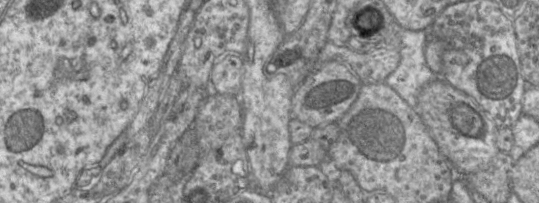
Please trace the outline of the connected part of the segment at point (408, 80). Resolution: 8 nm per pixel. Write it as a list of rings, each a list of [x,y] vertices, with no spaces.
[[[403,30],[400,63],[385,79],[410,107],[416,110],[422,88],[439,78],[427,65],[424,55],[429,30]]]

